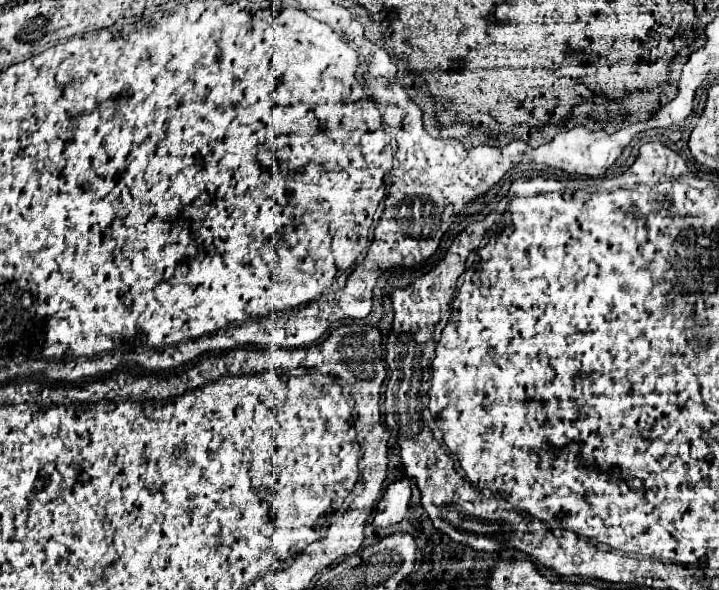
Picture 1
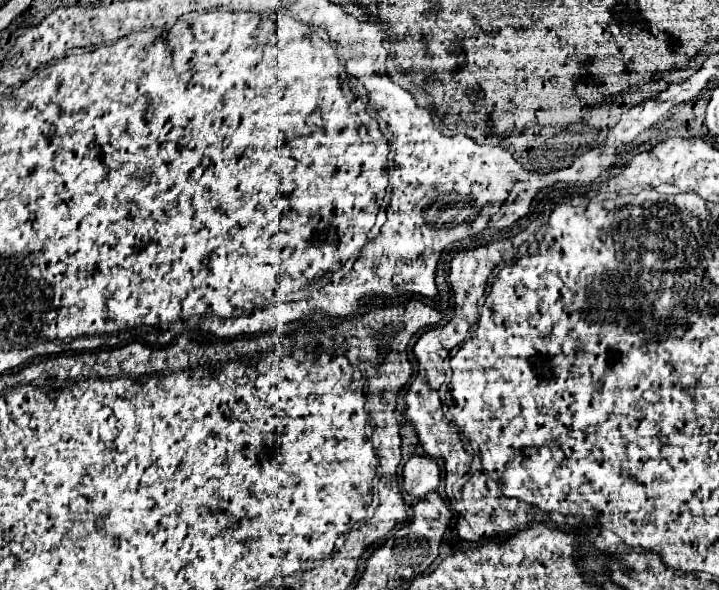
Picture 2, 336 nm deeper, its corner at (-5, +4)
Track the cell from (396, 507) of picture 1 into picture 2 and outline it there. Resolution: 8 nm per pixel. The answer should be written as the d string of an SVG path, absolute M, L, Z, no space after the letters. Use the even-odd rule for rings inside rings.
M413 455L403 467L403 487L415 497L425 497L435 491L441 479L441 469L435 459Z

